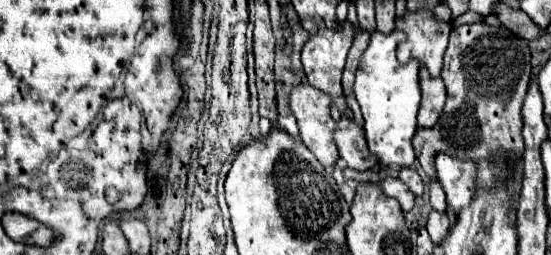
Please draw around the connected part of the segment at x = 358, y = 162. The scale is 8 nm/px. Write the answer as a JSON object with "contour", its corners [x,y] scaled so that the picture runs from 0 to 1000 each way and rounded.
{"contour":[[[621,459],[610,514],[610,569],[617,592],[617,624],[646,663],[646,671],[668,671],[682,647],[682,616],[672,600],[668,624],[668,569],[661,553],[661,514],[653,490],[646,490],[639,467]]]}

